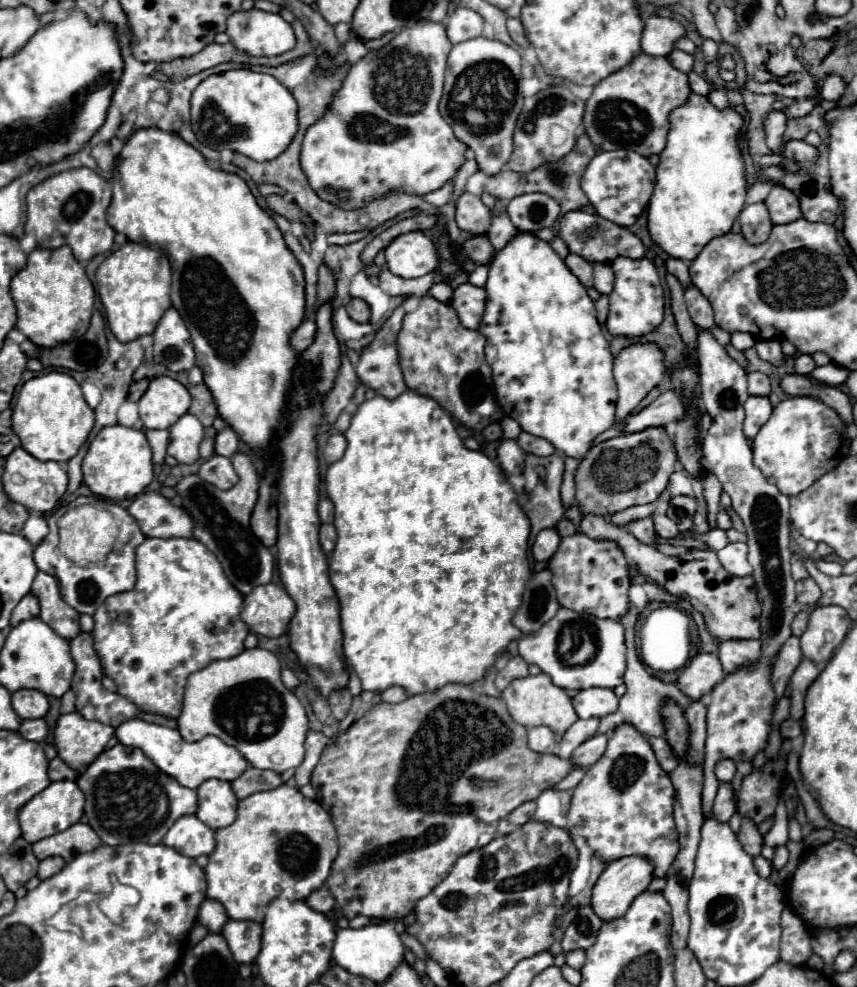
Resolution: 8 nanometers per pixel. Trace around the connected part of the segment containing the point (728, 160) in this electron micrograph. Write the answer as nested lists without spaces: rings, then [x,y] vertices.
[[[690,93],[684,105],[676,107],[668,115],[670,131],[664,151],[660,153],[660,161],[656,167],[656,189],[648,205],[648,231],[654,243],[658,243],[670,257],[694,261],[702,247],[732,229],[734,219],[746,205],[746,169],[740,151],[740,131],[744,125],[742,115],[734,107],[716,109],[706,97]]]

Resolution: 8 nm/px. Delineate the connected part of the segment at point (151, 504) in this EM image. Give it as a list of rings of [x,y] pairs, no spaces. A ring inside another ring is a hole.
[[[158,491],[136,495],[128,507],[128,513],[146,537],[192,537],[192,517],[184,509],[174,507]]]

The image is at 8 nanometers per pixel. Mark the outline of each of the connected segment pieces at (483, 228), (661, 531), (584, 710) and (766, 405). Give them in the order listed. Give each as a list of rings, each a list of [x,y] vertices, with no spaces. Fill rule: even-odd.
[[[462,193],[456,201],[456,223],[466,233],[488,233],[490,209],[480,201],[478,195]]]
[[[656,515],[656,517],[654,517],[654,529],[656,529],[656,533],[658,533],[664,541],[674,539],[674,537],[680,533],[678,527],[676,527],[676,523],[674,523],[670,517],[666,517],[666,515]]]
[[[582,689],[578,695],[572,699],[576,715],[580,719],[602,719],[618,709],[618,697],[614,695],[612,689]]]
[[[748,397],[744,403],[746,419],[744,419],[744,435],[748,439],[754,439],[754,435],[760,431],[760,427],[768,421],[772,413],[772,405],[768,397]]]

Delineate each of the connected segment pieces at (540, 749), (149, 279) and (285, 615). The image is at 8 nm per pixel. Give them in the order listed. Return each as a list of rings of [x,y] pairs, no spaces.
[[[540,725],[528,731],[528,747],[536,753],[556,753],[558,741],[550,727]]]
[[[124,243],[118,251],[106,257],[98,271],[98,293],[106,311],[108,325],[114,337],[122,343],[150,335],[158,319],[170,309],[170,263],[160,249],[144,243]]]
[[[266,583],[254,587],[254,591],[244,597],[244,609],[240,617],[256,635],[280,637],[288,631],[294,611],[296,605],[284,587]]]

